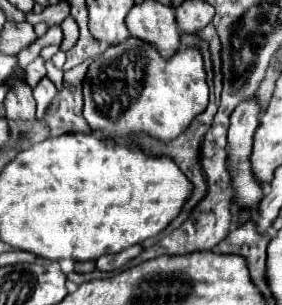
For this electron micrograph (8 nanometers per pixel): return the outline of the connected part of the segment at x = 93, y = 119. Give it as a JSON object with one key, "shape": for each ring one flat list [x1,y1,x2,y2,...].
{"shape":[[128,37,124,43,106,47,88,67,84,77,84,119,92,129,106,131,104,137,120,137,132,131,146,131,162,141,178,137,190,121,200,115,208,105,208,83,204,71,202,51,198,47,180,47,172,57,164,59,156,47,142,39]]}

